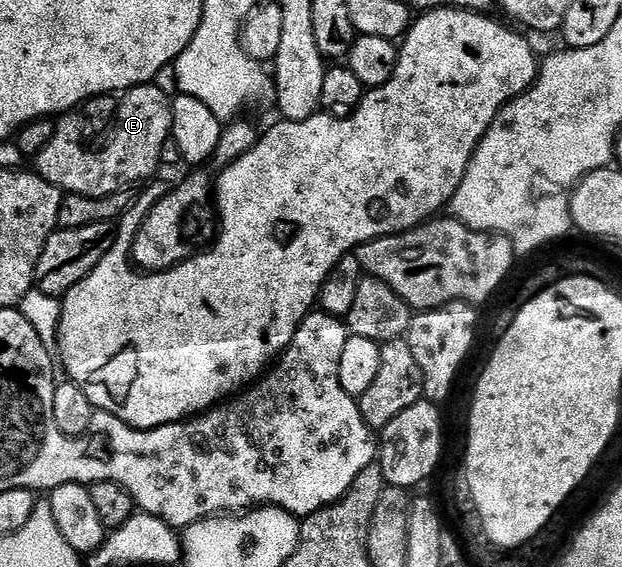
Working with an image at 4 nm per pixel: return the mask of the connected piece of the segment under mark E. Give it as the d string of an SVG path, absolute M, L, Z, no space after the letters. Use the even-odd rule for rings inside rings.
M148 83L138 88L129 88L119 96L107 94L88 100L74 111L57 117L49 142L42 147L36 158L37 175L43 176L52 186L71 196L107 196L129 189L129 184L137 180L149 181L154 176L153 172L162 164L162 147L171 139L171 101L167 93L161 92L153 83Z

